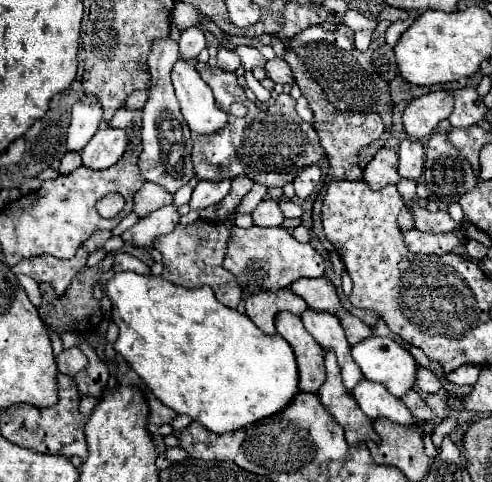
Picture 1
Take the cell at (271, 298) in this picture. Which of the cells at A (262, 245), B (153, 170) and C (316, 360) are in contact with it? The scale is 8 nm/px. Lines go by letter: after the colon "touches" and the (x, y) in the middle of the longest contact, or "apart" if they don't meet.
A: touches (266, 290)
B: apart
C: touches (280, 312)

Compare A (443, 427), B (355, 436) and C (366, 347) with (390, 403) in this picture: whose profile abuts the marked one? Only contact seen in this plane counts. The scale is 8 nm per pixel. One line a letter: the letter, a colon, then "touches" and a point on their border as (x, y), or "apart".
A: apart
B: touches (360, 408)
C: touches (382, 384)

